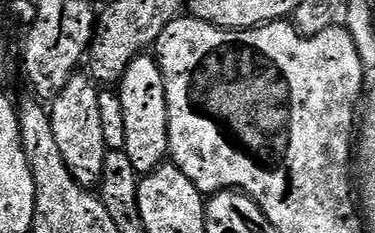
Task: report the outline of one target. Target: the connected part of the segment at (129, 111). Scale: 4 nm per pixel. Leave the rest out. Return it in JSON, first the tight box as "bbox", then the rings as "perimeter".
{"bbox":[118,52,169,174],"perimeter":[[[145,52],[135,58],[126,68],[118,83],[118,93],[122,100],[124,116],[124,148],[134,168],[141,174],[151,174],[159,166],[165,165],[169,157],[168,148],[168,105],[164,77],[160,63],[151,53]]]}

